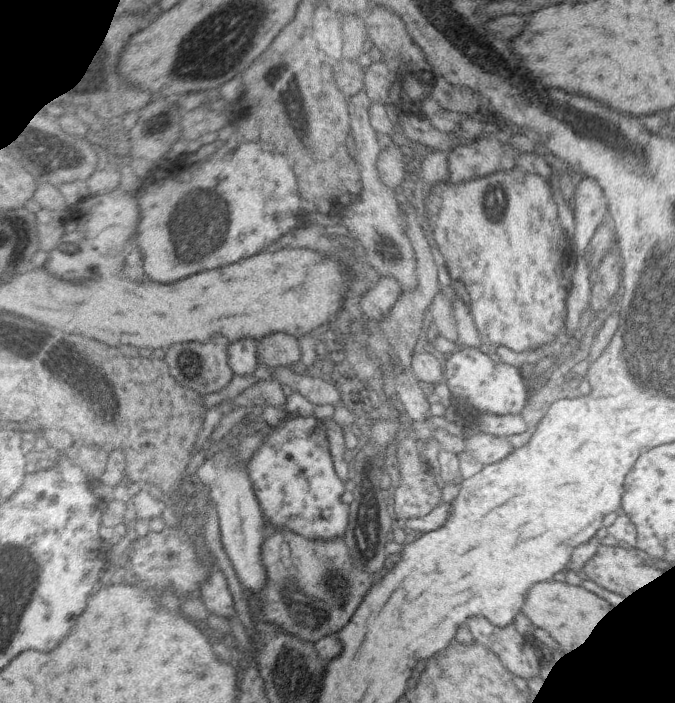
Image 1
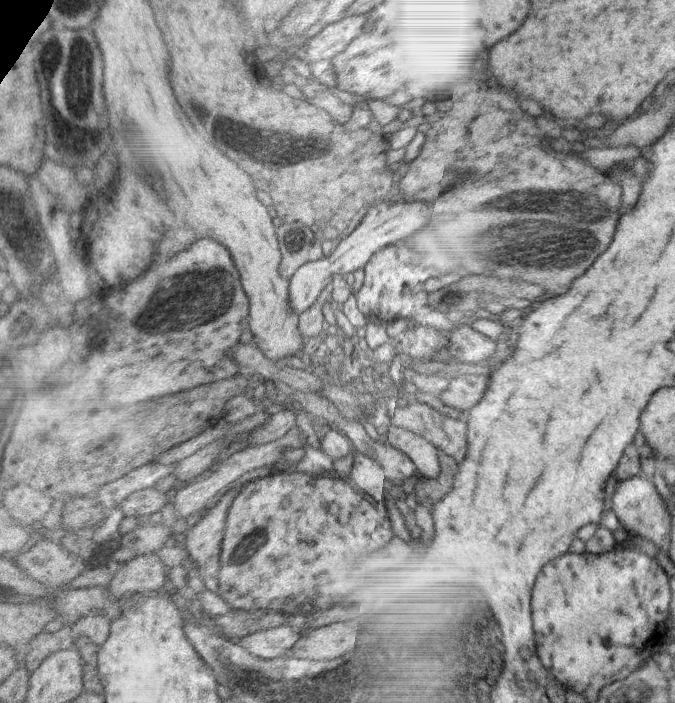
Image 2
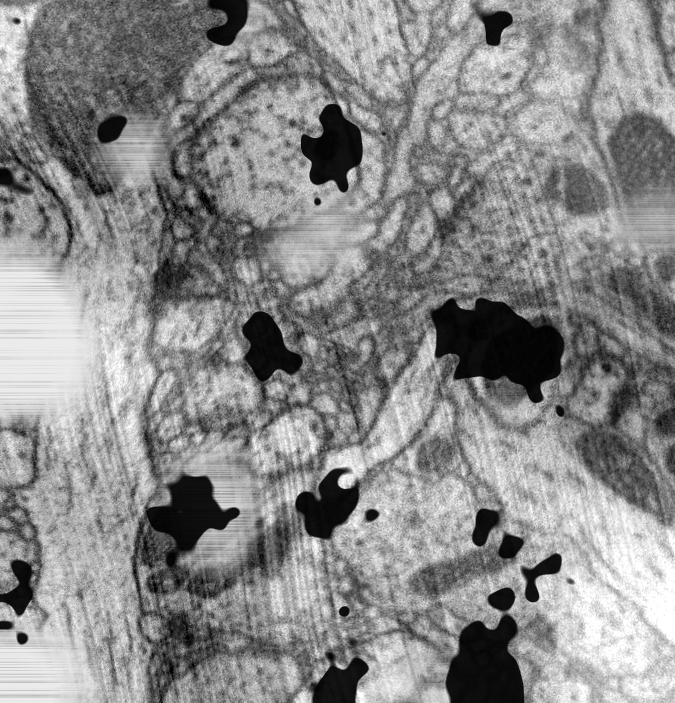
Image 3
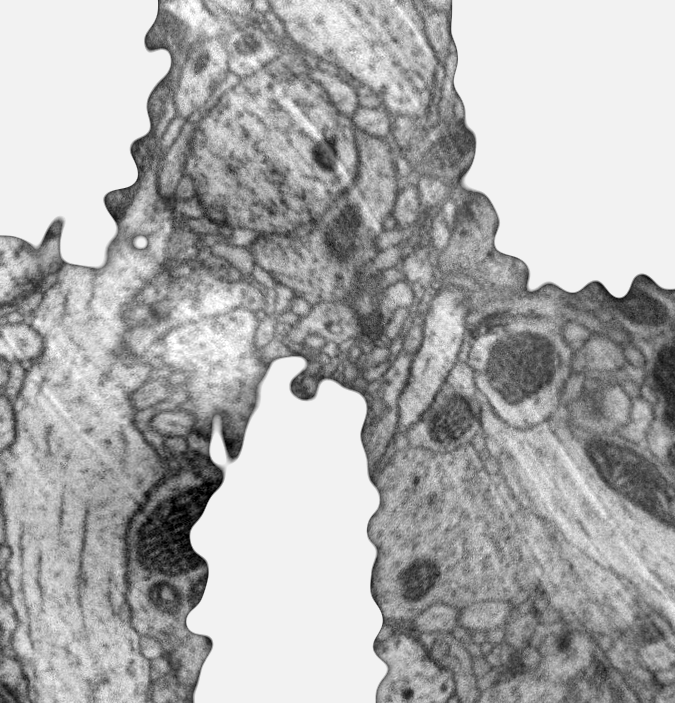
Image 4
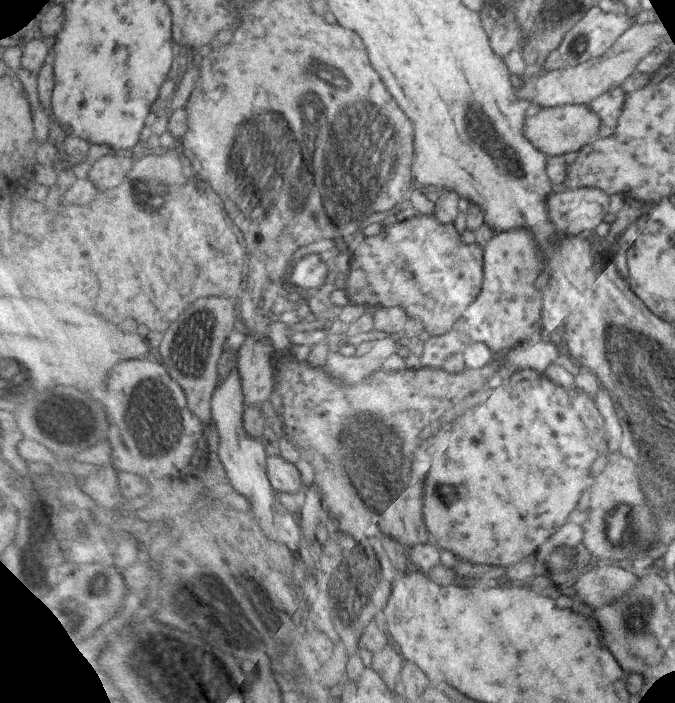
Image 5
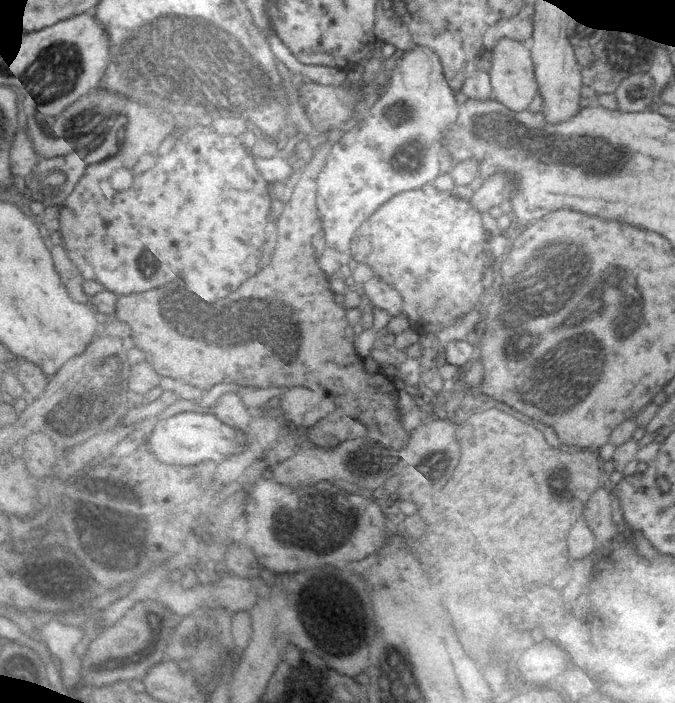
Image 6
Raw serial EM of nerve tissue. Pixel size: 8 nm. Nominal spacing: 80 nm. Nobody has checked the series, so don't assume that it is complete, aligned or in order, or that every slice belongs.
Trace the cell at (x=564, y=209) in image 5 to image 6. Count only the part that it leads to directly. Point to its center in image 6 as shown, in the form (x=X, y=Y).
(x=397, y=147)

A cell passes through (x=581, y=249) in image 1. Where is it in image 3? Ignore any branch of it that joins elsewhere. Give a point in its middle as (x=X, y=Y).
(x=268, y=48)

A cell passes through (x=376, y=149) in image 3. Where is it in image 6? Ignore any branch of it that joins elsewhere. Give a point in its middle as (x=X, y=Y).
(x=280, y=345)

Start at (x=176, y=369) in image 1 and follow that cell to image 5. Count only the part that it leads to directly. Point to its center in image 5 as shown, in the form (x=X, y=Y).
(x=189, y=349)

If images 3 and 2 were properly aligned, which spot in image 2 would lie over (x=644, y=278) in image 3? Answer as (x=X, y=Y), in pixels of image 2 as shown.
(x=29, y=332)

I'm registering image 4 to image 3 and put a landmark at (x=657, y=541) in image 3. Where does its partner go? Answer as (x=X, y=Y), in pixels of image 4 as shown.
(x=649, y=524)

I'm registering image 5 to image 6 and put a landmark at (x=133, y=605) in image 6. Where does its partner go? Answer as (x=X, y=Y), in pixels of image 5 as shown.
(x=123, y=607)

